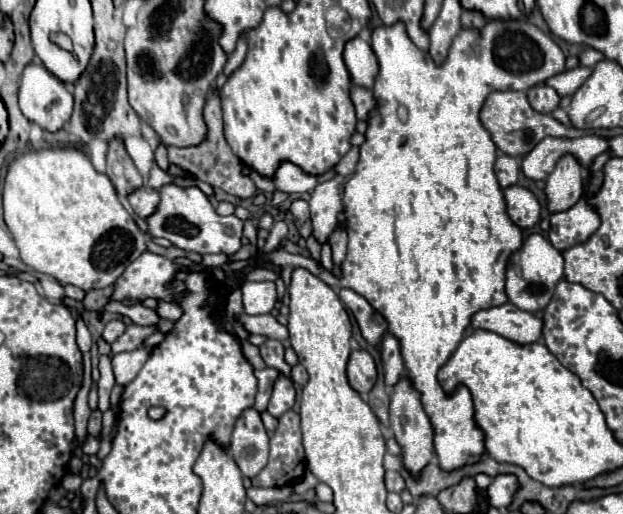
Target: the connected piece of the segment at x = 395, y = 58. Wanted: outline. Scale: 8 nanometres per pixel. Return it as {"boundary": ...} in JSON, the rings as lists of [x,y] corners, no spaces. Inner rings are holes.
{"boundary":[[[487,20],[487,24],[481,30],[469,28],[469,30],[461,30],[457,34],[457,38],[451,44],[449,56],[445,58],[443,64],[435,64],[431,54],[425,50],[419,50],[407,36],[405,24],[397,22],[393,26],[377,26],[371,32],[371,48],[377,56],[379,62],[379,72],[373,84],[373,98],[377,102],[377,106],[369,112],[369,120],[367,120],[367,132],[365,132],[365,142],[361,144],[361,158],[359,164],[355,168],[355,174],[345,182],[343,188],[343,204],[345,204],[345,216],[347,216],[347,234],[349,234],[349,246],[347,246],[347,258],[341,264],[341,278],[335,278],[328,270],[326,270],[319,261],[311,257],[302,255],[294,255],[283,249],[276,250],[268,254],[262,254],[260,250],[248,260],[236,261],[233,263],[225,263],[221,266],[225,271],[239,272],[245,267],[253,265],[256,260],[262,257],[263,262],[269,262],[279,267],[293,266],[302,267],[309,270],[315,276],[321,278],[326,284],[331,286],[333,290],[337,288],[351,288],[357,294],[361,294],[373,308],[377,308],[385,320],[389,322],[389,332],[393,332],[393,336],[397,336],[397,340],[401,340],[401,354],[405,356],[405,368],[409,368],[409,376],[413,376],[413,380],[417,380],[417,388],[421,388],[421,402],[425,404],[425,412],[429,412],[429,418],[433,420],[433,430],[435,430],[435,452],[439,456],[439,466],[443,470],[453,470],[453,468],[461,468],[463,464],[471,464],[477,462],[483,450],[483,432],[477,428],[475,420],[473,420],[473,400],[471,394],[465,386],[457,388],[453,392],[453,396],[445,394],[443,388],[437,382],[437,366],[443,366],[449,356],[453,354],[453,350],[457,348],[457,344],[463,338],[465,328],[471,322],[473,312],[479,312],[481,308],[491,308],[497,304],[507,302],[505,296],[505,264],[509,260],[509,252],[515,252],[517,248],[521,248],[523,244],[523,234],[521,228],[513,224],[513,220],[509,218],[507,210],[505,210],[505,198],[501,192],[501,186],[495,178],[495,158],[497,158],[497,146],[491,140],[489,132],[483,128],[481,120],[479,120],[479,110],[485,102],[485,98],[493,92],[493,90],[529,90],[535,84],[545,82],[549,76],[555,76],[559,72],[565,70],[565,56],[561,52],[561,48],[537,26],[533,26],[527,20]]]}

